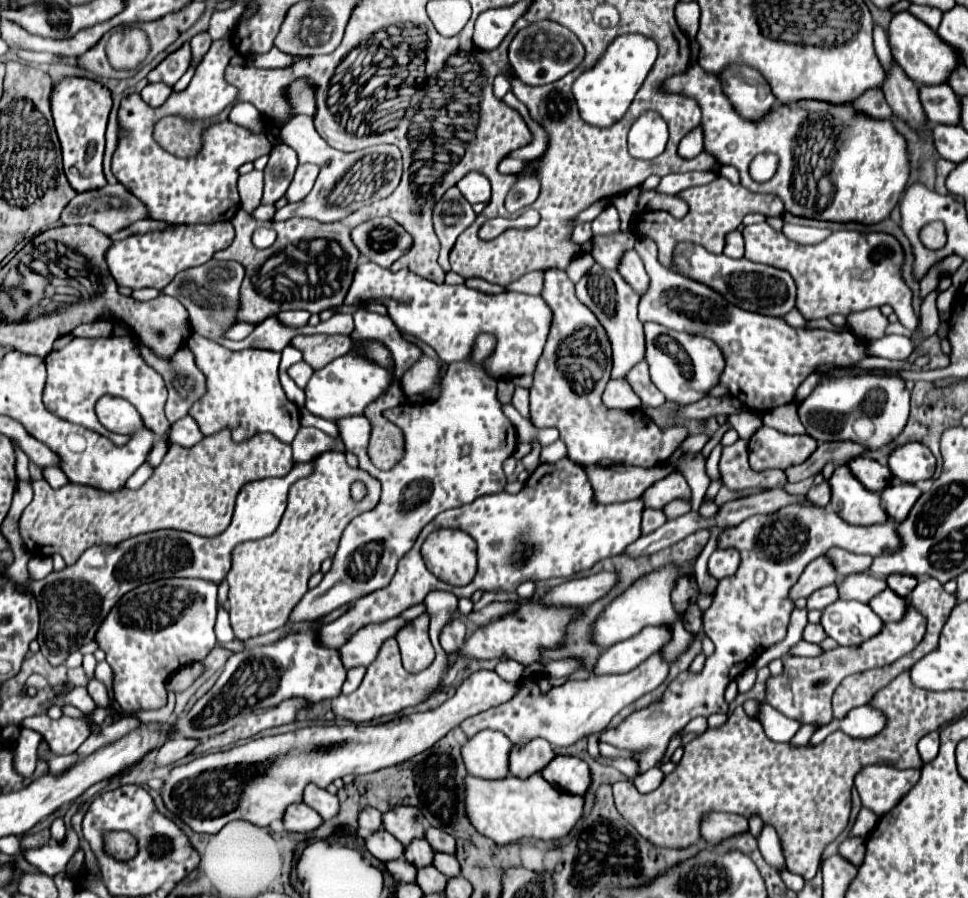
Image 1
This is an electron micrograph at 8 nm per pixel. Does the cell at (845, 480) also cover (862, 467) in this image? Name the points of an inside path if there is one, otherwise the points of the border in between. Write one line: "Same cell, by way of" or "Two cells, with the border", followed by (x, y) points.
Two cells, with the border (847, 464), (854, 473), (854, 476), (868, 490), (881, 493)

